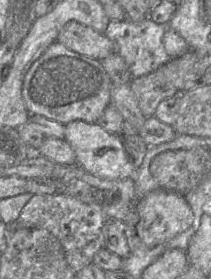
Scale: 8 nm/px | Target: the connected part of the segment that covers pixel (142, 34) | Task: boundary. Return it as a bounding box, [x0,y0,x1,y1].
[105,17,172,78]

